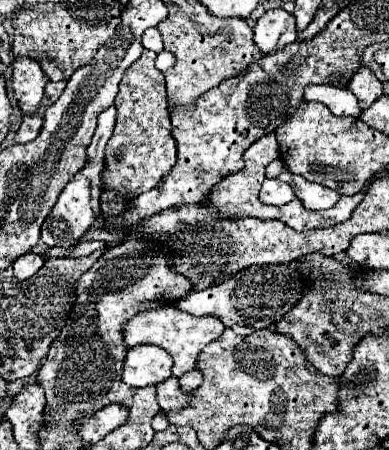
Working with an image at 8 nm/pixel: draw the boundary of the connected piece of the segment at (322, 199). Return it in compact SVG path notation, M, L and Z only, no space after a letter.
M283 167L283 173L279 175L279 179L285 181L285 183L289 183L293 187L295 197L309 211L329 209L339 199L339 195L333 189L327 189L327 187L323 187L319 183L309 183L309 181L305 181L305 179L293 175L293 173L287 173L287 167Z

